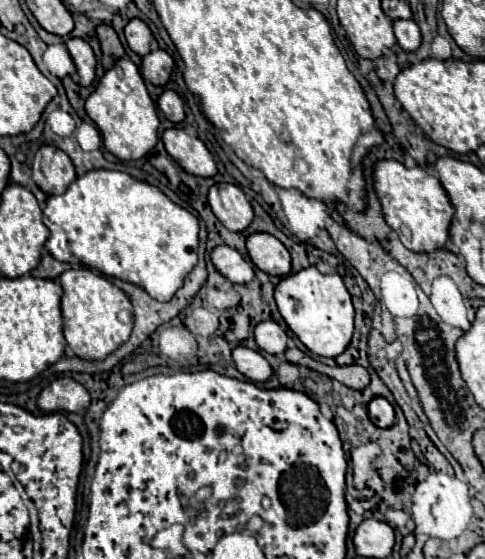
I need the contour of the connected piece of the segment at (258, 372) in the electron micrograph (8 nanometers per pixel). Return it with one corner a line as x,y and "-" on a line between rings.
237,346
233,348
231,354
233,354
237,370
245,374
247,378
251,378
253,382
265,382
273,374
269,362
257,350
251,350
247,346

